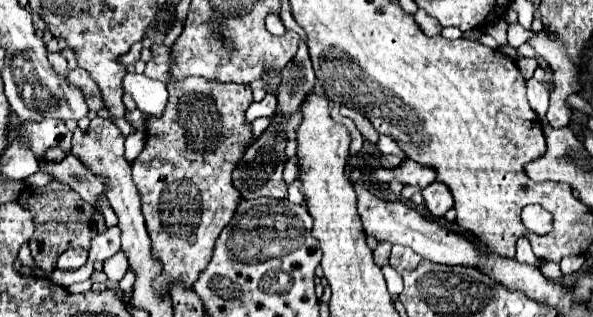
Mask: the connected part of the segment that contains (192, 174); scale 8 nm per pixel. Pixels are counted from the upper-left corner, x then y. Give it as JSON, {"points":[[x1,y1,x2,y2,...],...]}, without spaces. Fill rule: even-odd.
{"points":[[152,44,152,58,146,62,144,74,166,82,170,98,162,116,146,116,146,146,130,164,134,184,142,198,142,214,152,238,154,256,164,266,162,276,154,280,156,292,162,292,162,288,168,292,168,286,176,280,182,280,190,288,198,274,208,266,216,238,232,220,242,200,240,192,236,192,236,186,232,184,232,172,252,140,252,124,244,116,252,104,252,88,248,84,216,84,216,80,200,80,200,76,188,76,188,80,172,82,168,68,172,68,172,48]]}

